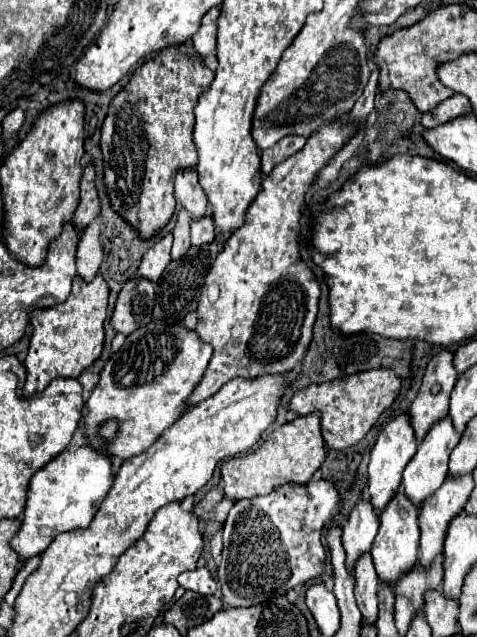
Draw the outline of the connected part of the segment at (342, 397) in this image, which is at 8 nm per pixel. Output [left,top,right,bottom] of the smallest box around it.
[290,368,402,450]

